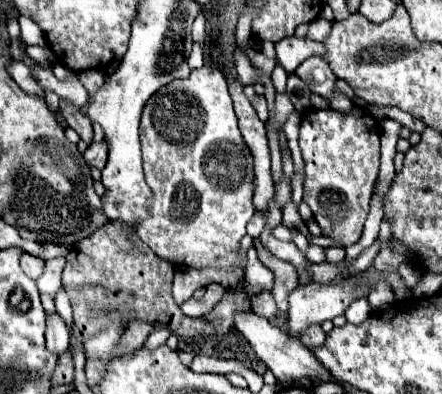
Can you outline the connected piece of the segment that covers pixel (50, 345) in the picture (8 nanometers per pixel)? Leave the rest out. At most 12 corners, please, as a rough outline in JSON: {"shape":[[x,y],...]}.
{"shape":[[59,314],[47,316],[47,350],[69,350],[69,328]]}

